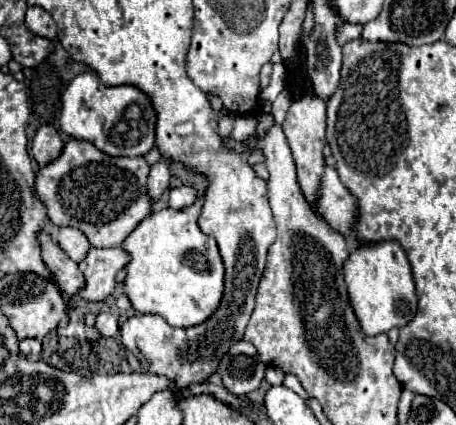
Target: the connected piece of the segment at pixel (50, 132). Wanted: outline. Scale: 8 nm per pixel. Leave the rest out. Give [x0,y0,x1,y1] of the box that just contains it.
[31,126,63,168]

